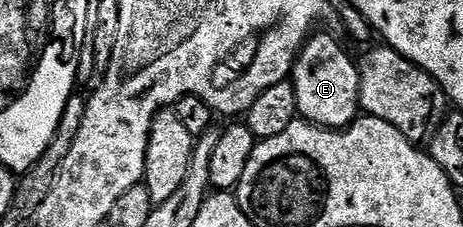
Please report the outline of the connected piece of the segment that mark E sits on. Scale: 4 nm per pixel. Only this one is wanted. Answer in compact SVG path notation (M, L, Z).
M331 36L310 37L295 57L293 83L297 90L299 116L320 128L350 128L361 115L359 106L359 65Z

